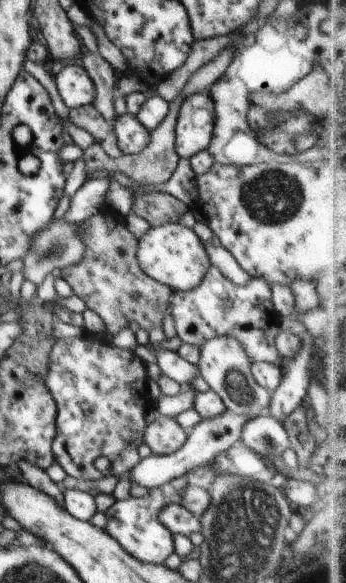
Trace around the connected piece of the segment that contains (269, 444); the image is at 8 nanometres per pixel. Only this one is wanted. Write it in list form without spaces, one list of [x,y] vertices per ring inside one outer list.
[[[267,413],[246,422],[239,443],[262,456],[276,474],[279,471],[274,464],[274,458],[290,448],[289,437],[282,422]]]

